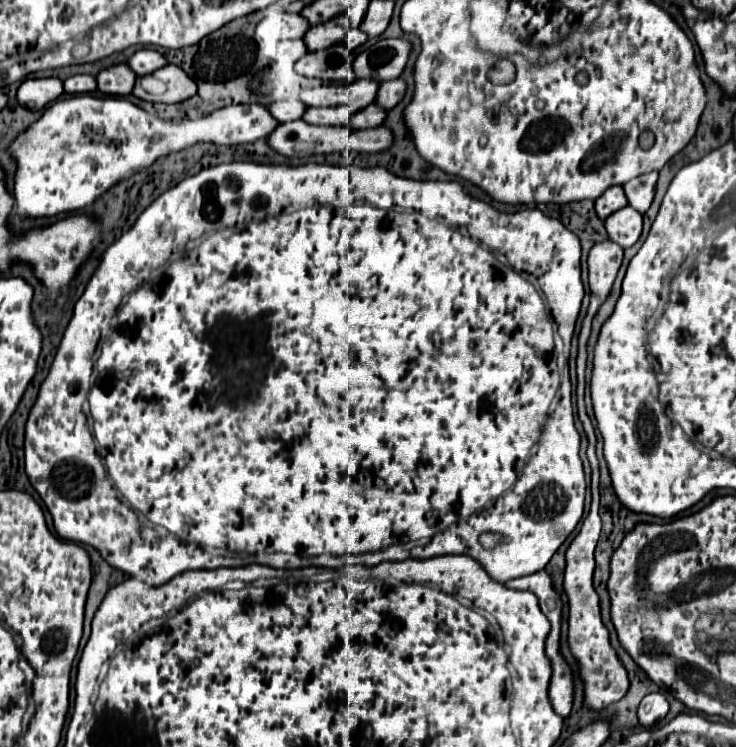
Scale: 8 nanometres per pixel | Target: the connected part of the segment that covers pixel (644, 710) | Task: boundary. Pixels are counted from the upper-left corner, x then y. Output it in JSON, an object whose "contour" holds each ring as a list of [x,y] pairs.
{"contour":[[[650,693],[642,699],[640,707],[638,707],[638,719],[640,725],[644,727],[654,727],[656,723],[660,723],[664,717],[668,715],[668,701],[662,693]]]}

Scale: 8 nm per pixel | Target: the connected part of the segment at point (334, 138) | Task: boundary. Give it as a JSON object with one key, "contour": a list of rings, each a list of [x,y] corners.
{"contour":[[[298,119],[280,123],[266,141],[284,157],[308,157],[344,149],[348,135],[348,127],[318,127],[306,125],[306,121]]]}

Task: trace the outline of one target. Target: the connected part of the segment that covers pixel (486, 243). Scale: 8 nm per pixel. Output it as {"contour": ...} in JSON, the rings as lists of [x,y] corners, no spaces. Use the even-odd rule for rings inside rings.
{"contour":[[[234,161],[234,163],[222,163],[222,165],[216,165],[216,167],[208,167],[208,169],[202,169],[202,171],[200,171],[200,173],[196,173],[196,175],[192,175],[192,177],[186,177],[186,179],[182,179],[182,181],[180,181],[180,183],[178,183],[178,185],[176,185],[176,187],[172,187],[172,189],[168,189],[168,191],[166,191],[166,193],[162,193],[162,195],[160,195],[160,197],[158,197],[158,199],[156,199],[156,201],[154,201],[154,203],[152,203],[152,205],[148,205],[148,207],[146,207],[146,209],[144,209],[144,211],[142,211],[142,213],[140,213],[140,217],[138,217],[138,219],[136,219],[136,223],[134,223],[134,227],[130,227],[130,229],[128,229],[128,231],[126,231],[126,233],[124,233],[124,235],[122,235],[122,237],[120,237],[120,239],[118,239],[118,241],[114,241],[114,243],[112,243],[112,245],[110,245],[110,247],[108,247],[108,249],[106,249],[106,251],[104,251],[104,255],[102,255],[102,261],[100,261],[100,265],[98,265],[98,269],[96,269],[96,271],[94,271],[94,275],[92,275],[92,277],[90,277],[90,281],[88,281],[88,285],[86,285],[86,291],[84,291],[84,295],[82,295],[82,297],[80,297],[80,299],[78,299],[78,301],[76,301],[76,305],[74,305],[74,313],[72,313],[72,319],[70,319],[70,323],[68,323],[68,327],[66,327],[66,331],[64,331],[64,337],[62,337],[62,343],[60,343],[60,347],[58,347],[58,353],[56,353],[56,357],[54,357],[54,363],[52,363],[52,369],[50,369],[50,373],[48,373],[48,379],[46,379],[46,381],[44,381],[44,383],[42,383],[42,387],[40,387],[40,395],[38,395],[38,399],[36,399],[36,403],[34,403],[34,407],[32,407],[32,411],[30,411],[30,417],[28,417],[28,423],[26,423],[26,425],[25,425],[25,441],[24,441],[24,454],[25,454],[25,471],[26,471],[26,475],[28,475],[28,479],[30,479],[30,485],[32,485],[32,487],[34,487],[34,489],[36,489],[36,491],[38,491],[38,495],[40,495],[40,497],[42,497],[42,501],[44,501],[44,505],[46,505],[46,507],[48,507],[48,511],[50,511],[50,515],[52,515],[52,521],[54,521],[54,529],[56,529],[56,533],[58,533],[58,535],[60,535],[60,537],[62,537],[62,539],[66,539],[66,541],[74,541],[74,543],[84,543],[84,545],[90,545],[90,547],[94,547],[94,549],[96,549],[96,551],[98,551],[98,553],[100,553],[100,555],[102,555],[102,559],[104,559],[104,561],[106,561],[106,563],[108,563],[108,565],[112,565],[112,567],[114,567],[114,569],[120,569],[120,571],[124,571],[124,573],[128,573],[128,575],[130,575],[130,577],[136,577],[136,579],[140,579],[140,581],[144,581],[144,583],[148,583],[148,585],[152,585],[152,587],[160,587],[160,585],[164,585],[164,583],[168,583],[168,581],[170,581],[170,579],[172,579],[172,577],[176,577],[176,575],[180,575],[180,573],[184,573],[184,571],[190,571],[190,569],[218,569],[218,567],[222,567],[222,557],[238,557],[238,567],[242,567],[242,565],[250,565],[250,563],[264,563],[264,565],[272,565],[272,563],[268,563],[268,561],[264,561],[264,557],[260,557],[260,559],[258,559],[258,555],[298,555],[298,557],[300,557],[300,559],[302,559],[302,563],[300,563],[300,567],[306,567],[306,565],[318,565],[318,557],[320,557],[320,555],[330,555],[330,557],[332,557],[332,561],[334,561],[334,557],[336,557],[336,559],[340,559],[340,557],[342,557],[342,559],[344,559],[344,565],[348,565],[348,561],[350,561],[350,557],[354,557],[354,559],[352,559],[352,565],[366,565],[366,567],[372,567],[372,565],[378,565],[378,563],[382,563],[382,561],[404,561],[404,559],[410,559],[410,557],[412,557],[412,559],[430,559],[430,557],[438,557],[438,555],[450,555],[450,553],[454,553],[454,555],[468,555],[468,557],[472,557],[472,559],[476,559],[476,561],[478,561],[478,563],[482,563],[482,567],[484,567],[484,569],[486,569],[486,571],[488,571],[488,573],[490,573],[490,577],[492,577],[492,579],[494,579],[494,581],[500,581],[500,583],[506,583],[506,581],[510,581],[510,579],[516,579],[516,577],[524,577],[524,575],[532,575],[532,573],[536,573],[536,571],[540,571],[540,569],[544,569],[544,567],[546,567],[546,563],[548,563],[548,561],[550,561],[550,557],[552,557],[552,555],[554,555],[554,553],[556,553],[556,549],[558,549],[558,547],[560,547],[560,545],[562,545],[562,543],[564,543],[564,541],[566,541],[566,537],[568,537],[568,535],[570,535],[570,533],[572,533],[572,531],[574,531],[574,527],[576,527],[576,525],[578,525],[578,521],[580,521],[580,517],[582,517],[582,511],[584,511],[584,493],[586,493],[586,479],[584,479],[584,469],[582,469],[582,459],[580,459],[580,433],[578,433],[578,429],[576,429],[576,425],[575,425],[575,423],[574,423],[574,415],[573,415],[573,407],[572,407],[572,401],[571,401],[571,400],[572,400],[572,385],[571,385],[571,381],[570,381],[570,376],[569,376],[569,373],[568,373],[568,371],[567,371],[567,370],[564,370],[564,371],[563,371],[563,373],[562,373],[562,374],[561,374],[561,382],[560,382],[560,371],[558,371],[558,365],[556,365],[556,355],[554,355],[554,337],[561,337],[561,338],[562,338],[562,339],[563,339],[563,343],[564,343],[564,347],[571,347],[571,341],[572,341],[572,338],[573,338],[573,337],[572,337],[572,335],[574,335],[574,327],[576,327],[576,319],[578,319],[578,315],[580,315],[580,305],[582,305],[582,297],[584,297],[584,285],[582,285],[582,279],[580,279],[580,241],[578,241],[578,237],[576,237],[576,235],[574,235],[574,233],[572,233],[572,231],[570,231],[570,229],[566,229],[566,227],[564,227],[564,225],[562,225],[562,223],[560,223],[560,221],[558,221],[558,219],[552,219],[552,217],[546,217],[546,215],[544,215],[544,213],[542,213],[542,211],[540,211],[540,209],[524,209],[524,211],[518,211],[518,213],[500,213],[500,211],[496,211],[496,209],[492,209],[492,207],[490,207],[490,205],[486,205],[486,203],[482,203],[482,201],[476,201],[476,199],[472,199],[472,197],[470,197],[470,195],[468,195],[468,193],[466,193],[466,191],[464,191],[464,189],[462,189],[462,185],[460,185],[460,183],[456,183],[456,181],[418,181],[418,179],[406,179],[406,177],[398,177],[398,175],[394,175],[394,173],[390,173],[390,171],[386,171],[386,169],[384,169],[384,167],[378,167],[378,165],[376,165],[376,167],[358,167],[358,165],[346,165],[346,167],[340,167],[340,165],[316,165],[316,163],[308,163],[308,165],[298,165],[298,167],[290,167],[290,165],[260,165],[260,163],[242,163],[242,161]],[[202,235],[210,235],[210,237],[206,237],[206,239],[202,239],[202,243],[200,243],[200,245],[198,245],[198,247],[194,247],[194,249],[192,249],[192,251],[190,251],[190,253],[186,253],[186,255],[182,255],[182,257],[180,257],[180,259],[174,259],[174,261],[170,261],[170,263],[168,263],[168,259],[170,259],[170,255],[172,255],[172,251],[174,251],[174,249],[176,249],[176,247],[184,247],[184,243],[186,243],[186,241],[192,241],[192,239],[198,239],[198,237],[202,237]],[[494,251],[500,251],[500,253],[504,253],[504,255],[506,255],[506,259],[508,259],[508,263],[502,263],[502,261],[500,261],[500,259],[498,259],[498,257],[496,257],[496,255],[494,255]],[[158,267],[164,267],[164,277],[162,277],[162,279],[160,279],[160,281],[158,281],[158,277],[156,277],[156,275],[154,275],[154,277],[152,277],[152,279],[150,279],[150,273],[152,273],[152,271],[154,271],[154,269],[158,269]],[[522,273],[534,273],[534,275],[536,275],[536,279],[538,279],[538,283],[540,283],[540,289],[542,289],[542,293],[544,293],[544,297],[546,297],[546,299],[544,299],[544,297],[542,297],[542,295],[540,295],[540,293],[538,293],[538,291],[536,291],[536,289],[534,289],[534,285],[532,285],[532,283],[530,283],[530,281],[528,281],[528,279],[526,279],[526,277],[524,277],[524,275],[522,275]],[[128,293],[130,293],[130,297],[128,297],[128,301],[126,301],[126,303],[124,303],[124,305],[120,305],[120,303],[122,303],[122,299],[124,299],[124,295],[128,295]],[[119,307],[120,307],[120,309],[122,309],[122,307],[124,307],[124,309],[122,309],[122,317],[120,317],[120,321],[118,321],[118,323],[120,323],[120,325],[124,325],[124,327],[120,327],[120,325],[117,325],[117,318],[116,318],[116,312],[117,312],[117,310],[118,310],[118,308],[119,308]],[[104,335],[108,335],[108,337],[106,337],[106,339],[104,339],[104,343],[102,343],[102,351],[100,351],[100,357],[98,357],[98,361],[96,361],[96,367],[98,367],[98,381],[96,381],[96,383],[94,383],[94,387],[92,387],[92,389],[90,389],[90,388],[91,388],[91,385],[90,385],[90,380],[91,380],[91,375],[92,375],[92,373],[93,373],[93,362],[92,362],[92,361],[90,361],[90,355],[92,355],[92,351],[94,351],[94,349],[96,349],[96,345],[98,345],[98,341],[100,341],[100,337],[103,337],[103,336],[104,336]],[[558,389],[559,389],[559,391],[560,391],[560,392],[561,392],[561,400],[560,400],[560,405],[558,405],[558,407],[556,407],[556,411],[554,411],[554,413],[552,413],[552,415],[548,415],[548,409],[550,409],[550,403],[552,403],[552,399],[554,399],[554,395],[556,395],[556,393],[558,393]],[[89,390],[90,390],[90,395],[88,395],[88,401],[90,401],[90,413],[92,413],[92,419],[94,419],[94,437],[96,437],[96,439],[98,439],[98,443],[100,443],[100,457],[102,457],[102,459],[104,459],[104,461],[106,461],[106,469],[104,469],[104,465],[102,465],[102,461],[100,461],[100,457],[98,457],[98,455],[97,455],[97,452],[96,452],[96,446],[95,446],[95,442],[94,442],[94,437],[93,437],[93,435],[92,435],[92,434],[91,434],[91,432],[90,432],[90,429],[89,429],[89,426],[88,426],[88,423],[87,423],[87,420],[86,420],[86,419],[84,419],[84,413],[82,413],[82,407],[83,407],[83,404],[84,404],[84,402],[85,402],[85,400],[86,400],[86,398],[87,398],[87,394],[88,394],[88,392],[89,392]],[[536,443],[538,443],[538,451],[536,451],[536,453],[534,453],[534,455],[532,455],[532,457],[530,457],[530,451],[532,451],[532,447],[534,447],[534,445],[536,445]],[[134,509],[136,509],[136,511],[140,511],[140,513],[142,513],[142,515],[146,515],[146,519],[148,519],[148,521],[150,521],[150,523],[152,523],[152,525],[154,525],[154,527],[148,527],[148,529],[144,529],[144,531],[140,531],[140,529],[138,529],[138,519],[136,519],[136,513],[134,513]],[[452,525],[456,525],[456,531],[448,531],[448,529],[450,529],[450,527],[452,527]],[[486,531],[490,531],[490,533],[500,533],[500,535],[506,535],[506,537],[510,537],[510,541],[508,541],[508,543],[500,543],[500,545],[496,545],[496,547],[494,547],[494,549],[484,549],[484,547],[482,547],[482,545],[480,545],[480,543],[478,543],[478,535],[480,535],[480,533],[486,533]]]}

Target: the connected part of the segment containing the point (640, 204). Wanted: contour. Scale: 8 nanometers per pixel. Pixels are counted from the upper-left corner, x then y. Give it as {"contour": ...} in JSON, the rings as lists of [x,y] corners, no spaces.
{"contour":[[[646,173],[642,177],[634,177],[634,181],[628,181],[624,185],[624,193],[628,199],[628,205],[634,207],[638,213],[646,213],[652,199],[654,199],[654,187],[656,187],[658,173]]]}

